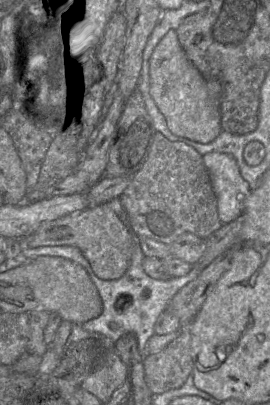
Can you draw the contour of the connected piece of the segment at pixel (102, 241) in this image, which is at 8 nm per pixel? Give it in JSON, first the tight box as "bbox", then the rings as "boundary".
{"bbox":[22,203,136,280],"boundary":[[[111,203],[89,206],[78,213],[44,222],[33,234],[22,239],[30,248],[61,245],[79,248],[94,274],[103,280],[116,280],[125,274],[136,242],[125,219],[116,212]]]}

